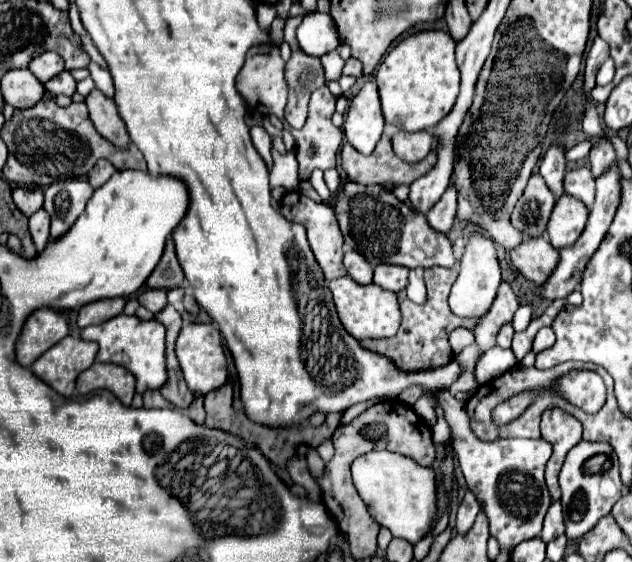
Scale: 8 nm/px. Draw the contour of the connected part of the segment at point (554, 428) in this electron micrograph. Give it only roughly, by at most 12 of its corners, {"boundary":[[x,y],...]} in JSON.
{"boundary":[[564,410],[542,416],[542,438],[552,444],[546,486],[560,500],[558,476],[582,424]]}

